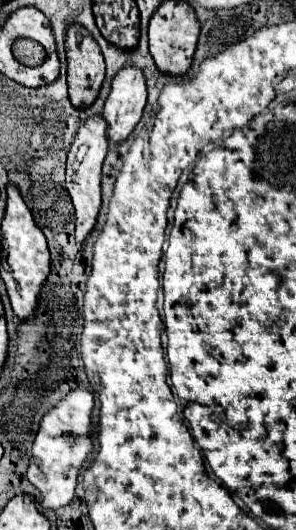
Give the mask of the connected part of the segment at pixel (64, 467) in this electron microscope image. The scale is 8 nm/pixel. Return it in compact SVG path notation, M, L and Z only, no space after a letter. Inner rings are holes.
M74 388L40 420L40 432L36 432L32 444L32 460L28 464L26 476L40 490L44 508L62 508L70 504L74 498L80 466L92 450L92 442L88 436L92 408L94 408L92 394L84 388Z

